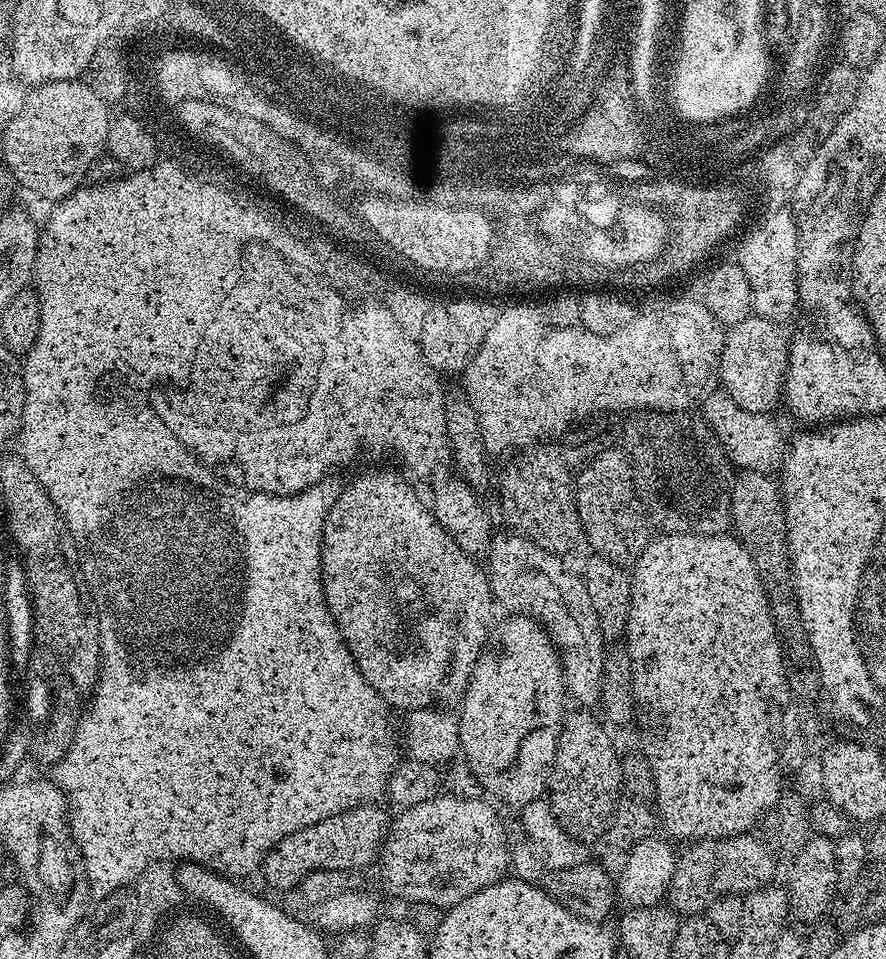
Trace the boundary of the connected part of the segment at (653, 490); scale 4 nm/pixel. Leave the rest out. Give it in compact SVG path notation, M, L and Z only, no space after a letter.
M636 410L623 421L622 424L622 451L632 463L632 480L636 484L636 495L640 497L640 504L644 512L648 515L649 521L653 525L660 527L659 531L664 534L675 534L677 532L688 532L694 536L722 536L732 528L732 507L730 506L730 494L732 493L732 477L734 475L734 465L729 460L722 442L714 434L714 430L705 422L703 415L696 414L688 410L679 412L653 412L651 410Z

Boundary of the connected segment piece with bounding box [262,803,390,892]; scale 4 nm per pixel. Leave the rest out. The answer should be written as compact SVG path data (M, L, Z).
M375 803L360 804L357 808L342 810L342 814L333 814L331 818L322 818L322 822L314 822L314 826L306 826L306 830L298 830L282 838L282 842L271 848L264 859L262 873L265 882L280 892L288 892L291 888L293 891L311 872L352 872L367 864L375 865L390 827L387 810L376 807L380 806Z

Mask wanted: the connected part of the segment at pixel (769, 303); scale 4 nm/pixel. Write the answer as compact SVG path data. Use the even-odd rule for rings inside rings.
M783 210L780 213L769 211L761 222L760 228L756 228L744 240L740 248L738 263L750 278L750 290L752 291L752 311L757 316L764 316L767 320L785 322L798 312L798 297L796 294L796 259L798 258L798 234L796 233L796 217L791 211Z

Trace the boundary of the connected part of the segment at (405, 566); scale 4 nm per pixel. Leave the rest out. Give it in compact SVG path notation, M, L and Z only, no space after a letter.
M366 470L356 479L349 479L341 487L338 502L330 506L330 514L326 514L326 522L322 530L322 550L320 551L320 581L324 584L326 606L366 682L374 686L374 690L388 704L389 709L401 708L401 713L407 714L419 708L435 708L437 706L452 706L463 697L468 689L470 674L474 674L474 666L482 654L484 644L488 641L490 629L493 627L492 587L488 581L488 572L480 568L473 557L467 556L454 542L454 538L436 520L435 515L420 501L420 496L407 484L400 480L394 472L378 472Z

